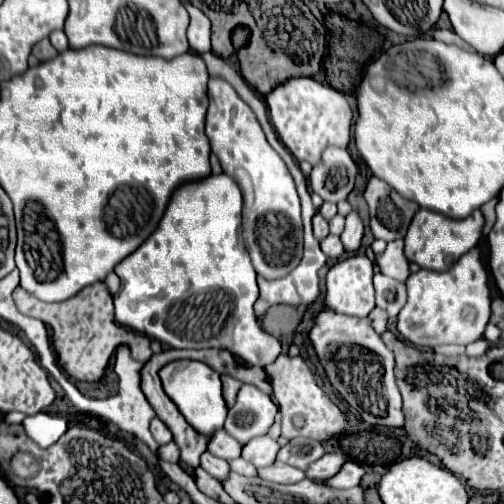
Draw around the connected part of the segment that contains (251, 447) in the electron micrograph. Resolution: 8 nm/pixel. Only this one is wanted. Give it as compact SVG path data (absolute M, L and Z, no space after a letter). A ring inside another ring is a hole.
M277 419L266 435L249 441L249 443L243 447L243 459L245 459L245 461L251 461L257 469L259 469L259 467L269 467L269 465L273 465L275 459L277 459L277 453L279 453L279 449L281 449L278 443L280 435L281 424L279 419Z

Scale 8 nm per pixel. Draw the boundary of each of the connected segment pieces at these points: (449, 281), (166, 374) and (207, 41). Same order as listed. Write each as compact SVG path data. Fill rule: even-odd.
M473 247L449 271L417 271L407 279L407 303L399 311L397 331L405 341L421 349L443 343L467 345L479 339L491 315L491 293L487 285L487 271L481 261L481 249Z
M173 361L159 371L159 377L163 381L165 393L173 399L173 403L179 407L187 423L197 433L201 433L209 441L215 435L215 431L223 429L227 417L227 405L221 393L221 375L215 369L211 369L201 361L177 361L177 363Z
M187 3L185 7L191 15L191 23L187 29L187 39L189 39L191 49L197 53L211 51L211 21L205 17L205 13L195 9L193 5Z

